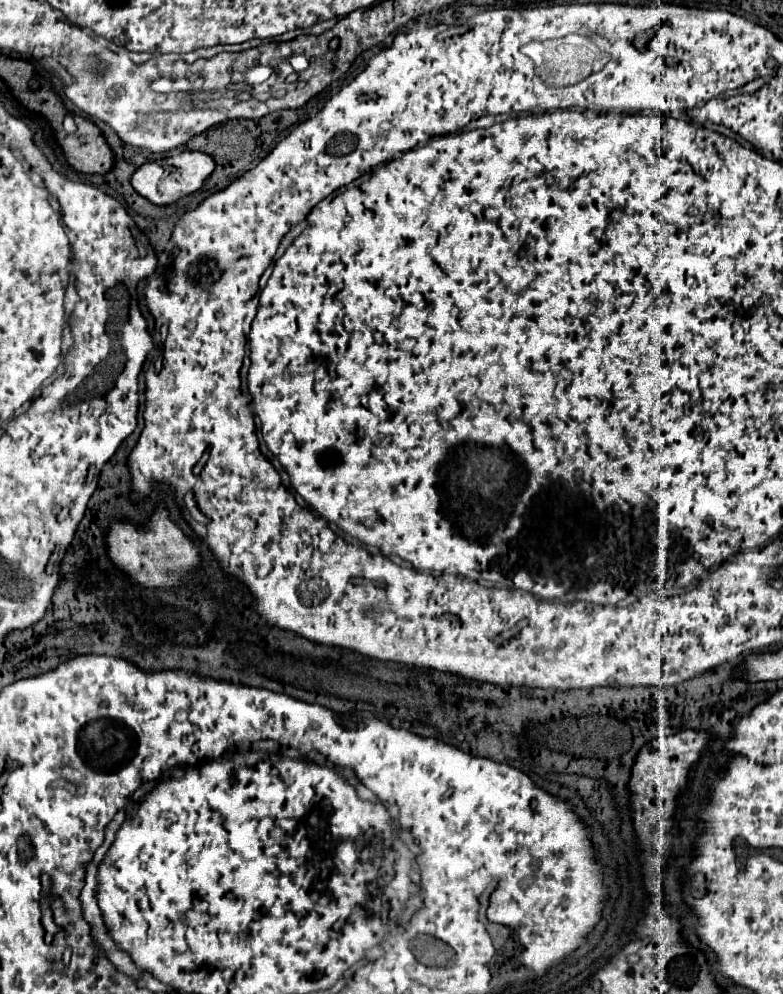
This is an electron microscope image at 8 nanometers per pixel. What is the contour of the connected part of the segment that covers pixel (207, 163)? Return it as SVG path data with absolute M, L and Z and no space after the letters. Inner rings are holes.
M184 151L154 163L146 163L142 165L134 175L132 175L132 187L146 197L148 201L152 201L154 205L172 205L176 201L180 201L182 197L198 191L204 181L212 175L216 163L210 155L200 153L200 151Z

